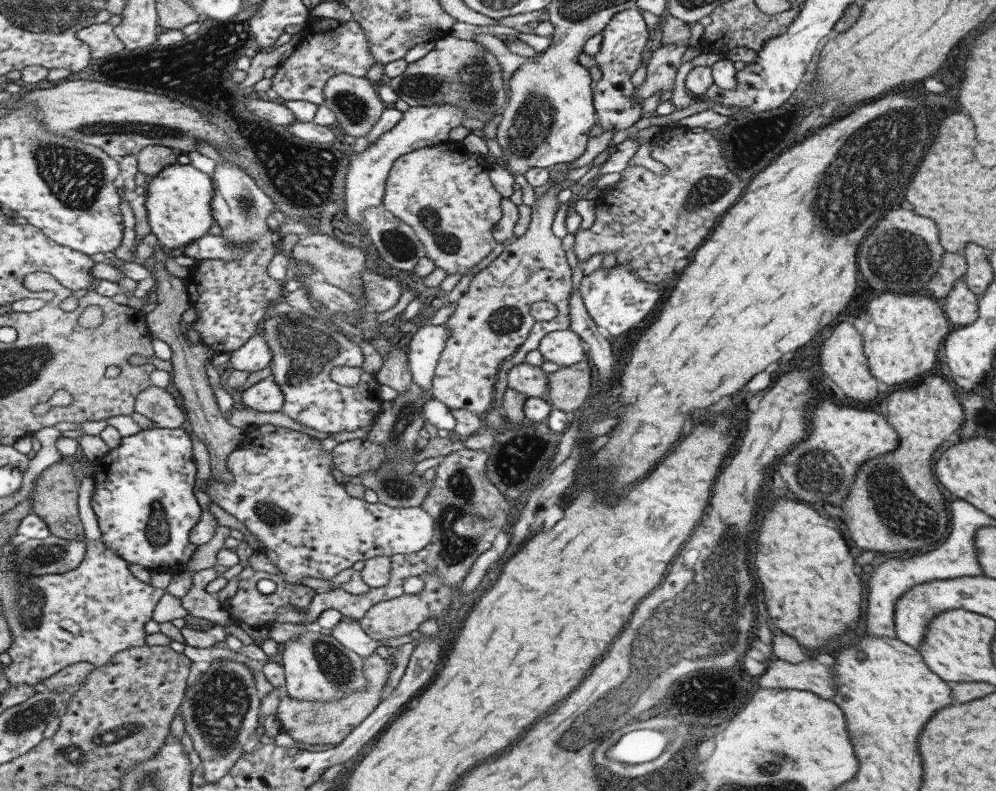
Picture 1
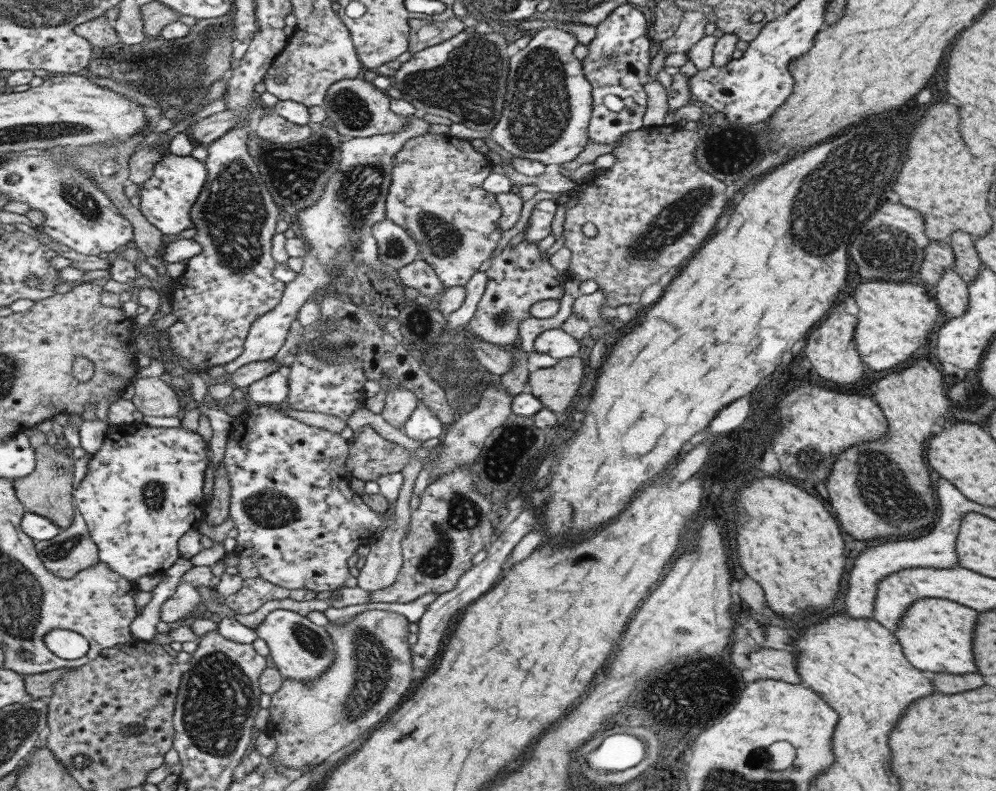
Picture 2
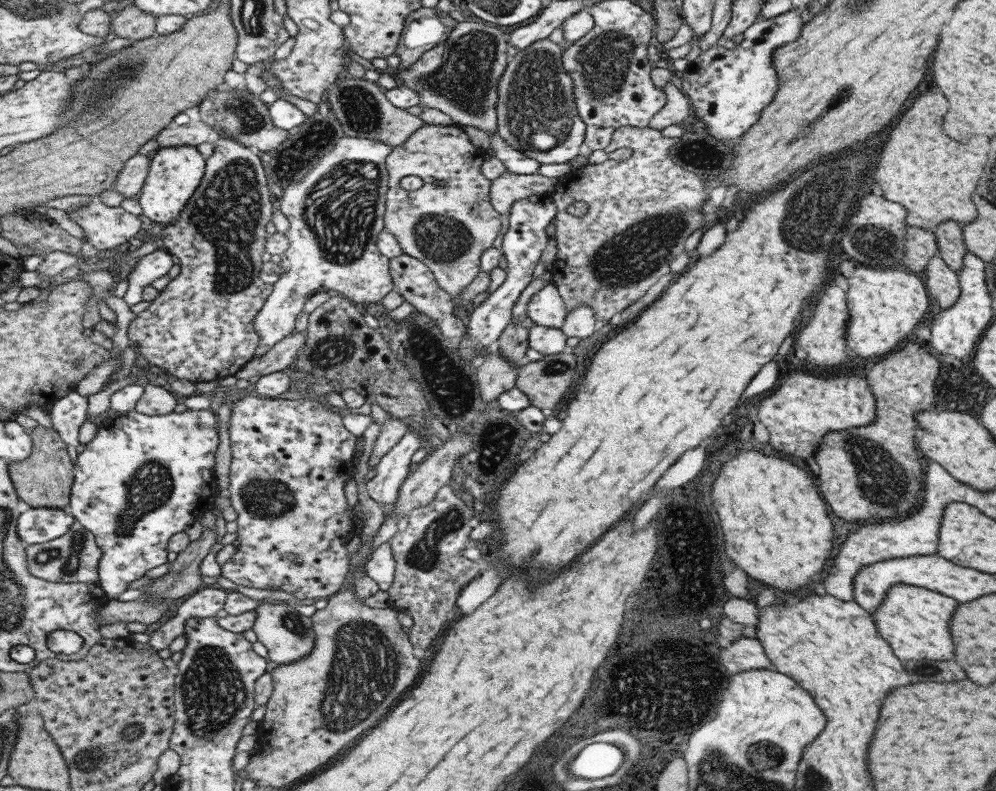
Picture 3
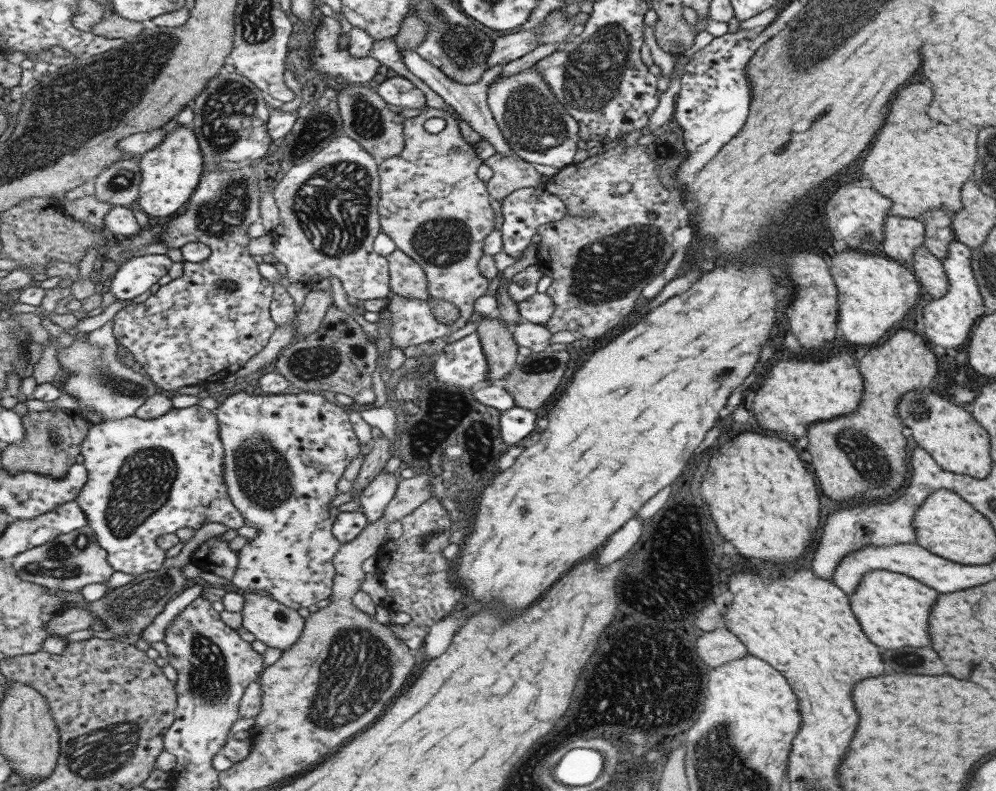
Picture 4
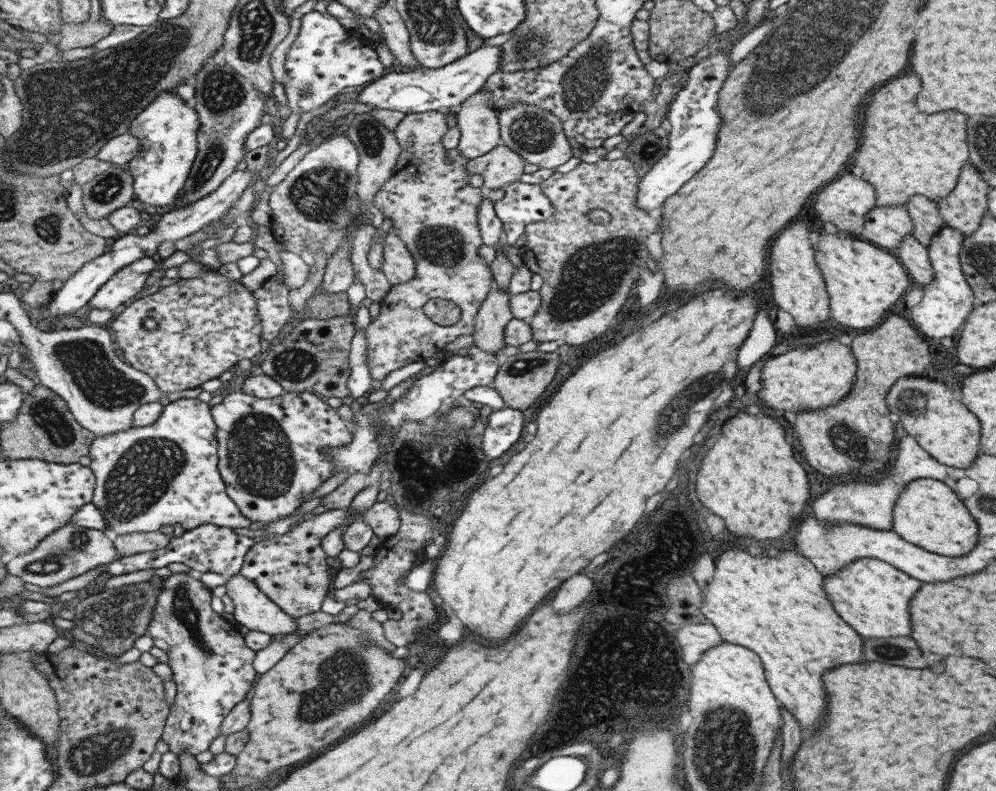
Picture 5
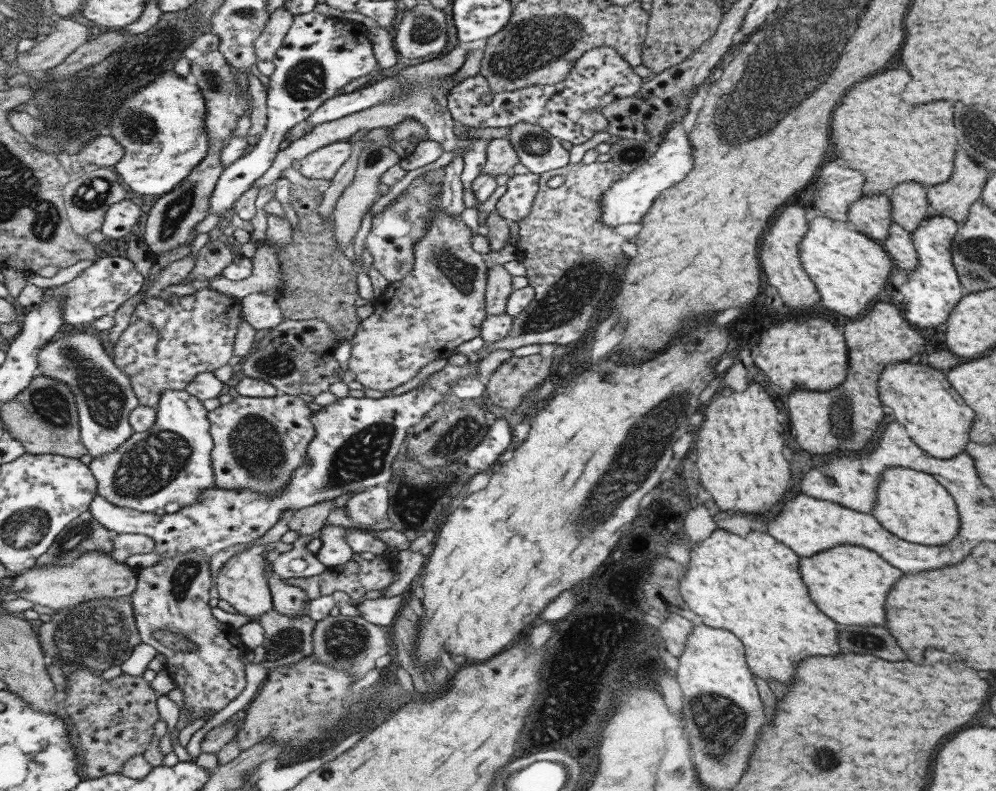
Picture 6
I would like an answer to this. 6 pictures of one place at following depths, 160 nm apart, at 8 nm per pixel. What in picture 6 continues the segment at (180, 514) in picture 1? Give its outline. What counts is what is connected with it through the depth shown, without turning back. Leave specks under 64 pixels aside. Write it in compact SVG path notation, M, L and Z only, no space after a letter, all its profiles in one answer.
M164 390L157 407L158 417L153 428L142 433L135 432L116 452L102 454L90 462L98 481L98 494L112 503L117 503L117 506L134 508L146 513L157 512L159 508L165 509L172 502L180 502L182 507L186 507L198 503L208 488L217 486L212 459L214 438L208 417L210 411L205 408L204 401L187 390Z

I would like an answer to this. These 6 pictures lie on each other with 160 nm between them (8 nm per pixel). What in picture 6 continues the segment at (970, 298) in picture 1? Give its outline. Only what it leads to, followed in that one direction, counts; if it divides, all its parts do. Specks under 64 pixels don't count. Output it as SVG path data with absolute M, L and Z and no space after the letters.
M896 223L889 224L888 233L880 244L896 268L909 272L917 266L917 255L910 234Z

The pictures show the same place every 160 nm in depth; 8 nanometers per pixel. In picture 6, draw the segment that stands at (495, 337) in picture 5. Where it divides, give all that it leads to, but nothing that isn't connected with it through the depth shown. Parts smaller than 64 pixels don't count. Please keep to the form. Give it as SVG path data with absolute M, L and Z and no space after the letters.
M500 265L487 270L484 290L486 315L498 315L504 312L505 303L511 294L511 277Z

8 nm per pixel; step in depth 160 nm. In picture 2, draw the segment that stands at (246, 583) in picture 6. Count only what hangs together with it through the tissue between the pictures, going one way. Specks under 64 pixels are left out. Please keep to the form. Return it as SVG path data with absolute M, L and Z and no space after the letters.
M272 610L263 617L263 620L255 628L256 636L266 642L268 654L275 664L275 669L283 679L295 680L295 682L313 682L321 673L325 673L334 657L334 646L322 626L311 623L307 617L301 616L290 610Z

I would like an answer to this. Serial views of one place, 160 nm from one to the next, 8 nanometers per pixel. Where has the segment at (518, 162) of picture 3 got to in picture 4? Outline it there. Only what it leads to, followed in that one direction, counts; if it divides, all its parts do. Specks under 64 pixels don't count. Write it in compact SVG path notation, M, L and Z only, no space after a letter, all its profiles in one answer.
M399 50L399 53L401 60L403 61L403 66L405 66L415 78L419 78L421 82L424 82L425 86L431 88L437 96L441 96L443 102L450 106L458 114L461 120L465 120L465 122L481 136L481 139L485 139L494 148L495 153L517 157L515 154L512 154L512 151L509 146L507 146L504 138L500 135L496 122L486 103L487 85L494 80L494 77L505 64L497 64L497 66L487 68L476 83L464 85L445 76L430 62L423 60L414 50Z

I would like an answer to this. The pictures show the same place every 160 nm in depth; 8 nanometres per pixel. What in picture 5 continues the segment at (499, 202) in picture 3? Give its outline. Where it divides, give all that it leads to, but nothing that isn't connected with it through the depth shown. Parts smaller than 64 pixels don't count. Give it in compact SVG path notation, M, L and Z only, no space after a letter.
M503 144L497 145L466 164L467 179L474 174L482 176L482 189L503 189L509 183L517 181L523 173L524 160Z

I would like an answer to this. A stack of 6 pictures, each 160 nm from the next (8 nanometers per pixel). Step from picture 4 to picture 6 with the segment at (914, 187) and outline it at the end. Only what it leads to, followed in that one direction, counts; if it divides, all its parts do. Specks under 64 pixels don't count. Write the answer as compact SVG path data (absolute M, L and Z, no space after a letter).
M885 70L881 74L869 76L867 80L853 84L831 114L831 144L845 167L862 174L863 195L887 194L894 186L905 181L918 182L925 187L933 186L945 182L951 174L952 158L958 148L953 126L953 102L937 100L921 106L909 106L899 96L907 80L909 74L903 70Z

